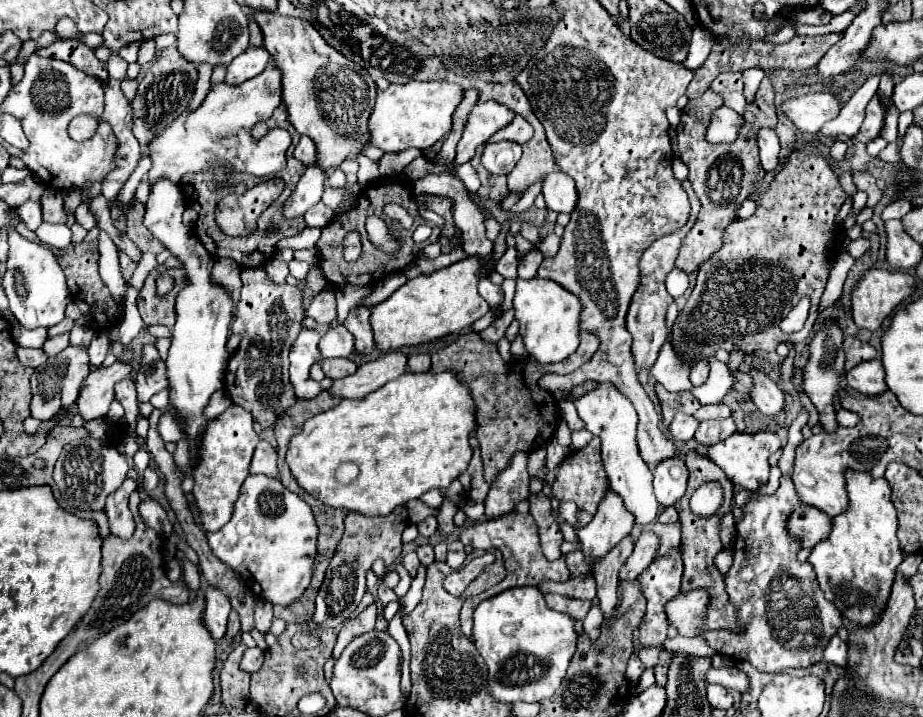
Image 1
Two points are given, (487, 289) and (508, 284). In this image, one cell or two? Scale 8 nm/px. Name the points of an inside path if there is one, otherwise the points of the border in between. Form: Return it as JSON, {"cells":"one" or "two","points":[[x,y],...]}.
{"cells":"two","points":[[499,312],[501,311],[501,306],[504,300],[504,293],[501,285]]}

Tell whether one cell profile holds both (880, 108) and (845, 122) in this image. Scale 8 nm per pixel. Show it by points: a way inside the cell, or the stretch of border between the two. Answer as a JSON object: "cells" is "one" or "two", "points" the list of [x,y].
{"cells":"two","points":[[854,139],[855,136],[858,134],[860,127],[862,126],[865,117],[866,105],[868,105],[870,99],[876,97]]}

